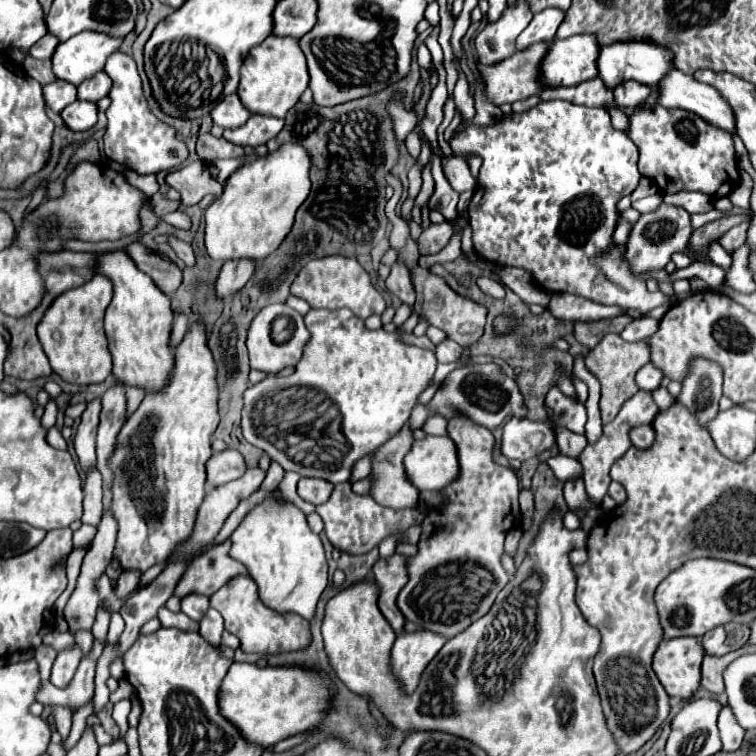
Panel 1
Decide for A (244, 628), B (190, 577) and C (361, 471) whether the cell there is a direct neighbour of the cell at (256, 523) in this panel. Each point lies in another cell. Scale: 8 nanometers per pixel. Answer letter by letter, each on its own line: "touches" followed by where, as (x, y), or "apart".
A: touches (273, 608)
B: touches (235, 558)
C: apart

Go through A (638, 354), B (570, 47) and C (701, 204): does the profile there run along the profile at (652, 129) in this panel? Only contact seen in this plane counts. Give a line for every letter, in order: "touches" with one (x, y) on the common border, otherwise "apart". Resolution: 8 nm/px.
A: apart
B: apart
C: touches (690, 190)

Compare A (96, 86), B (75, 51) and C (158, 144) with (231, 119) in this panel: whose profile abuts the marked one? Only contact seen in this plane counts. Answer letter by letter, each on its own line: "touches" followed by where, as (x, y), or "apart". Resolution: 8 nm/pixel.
A: apart
B: apart
C: apart

